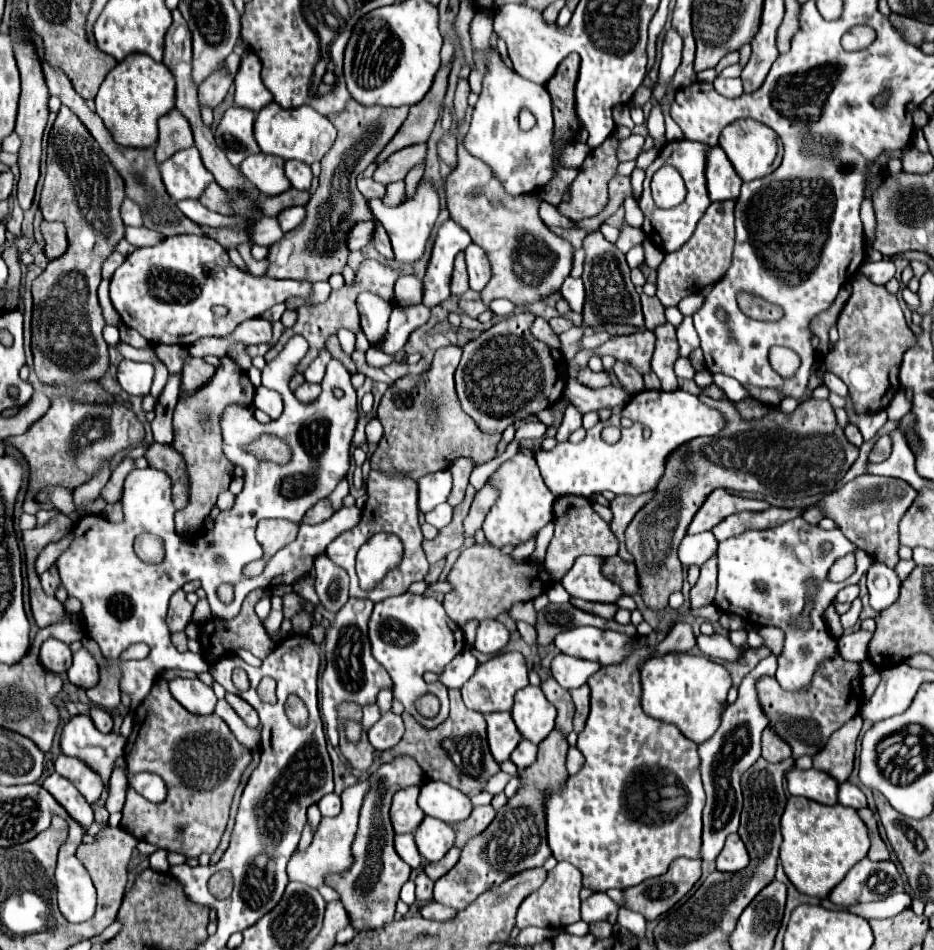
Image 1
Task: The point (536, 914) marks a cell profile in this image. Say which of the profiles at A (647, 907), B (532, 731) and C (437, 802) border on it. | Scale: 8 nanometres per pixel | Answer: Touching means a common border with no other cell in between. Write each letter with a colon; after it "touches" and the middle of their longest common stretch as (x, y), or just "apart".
A: apart
B: apart
C: apart

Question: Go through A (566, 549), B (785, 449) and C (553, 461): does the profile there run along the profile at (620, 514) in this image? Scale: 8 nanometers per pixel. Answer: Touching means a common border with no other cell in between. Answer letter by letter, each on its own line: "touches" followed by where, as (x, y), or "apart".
A: touches (616, 538)
B: touches (630, 522)
C: touches (633, 495)

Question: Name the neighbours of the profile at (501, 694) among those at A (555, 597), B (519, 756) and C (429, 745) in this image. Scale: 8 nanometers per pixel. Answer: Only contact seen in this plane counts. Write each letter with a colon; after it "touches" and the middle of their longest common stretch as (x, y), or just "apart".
A: apart
B: apart
C: touches (469, 707)

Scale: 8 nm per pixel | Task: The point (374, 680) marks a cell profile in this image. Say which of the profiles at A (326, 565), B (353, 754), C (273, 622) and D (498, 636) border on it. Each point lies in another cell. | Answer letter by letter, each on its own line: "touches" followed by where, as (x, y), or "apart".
A: touches (343, 605)
B: touches (339, 738)
C: apart
D: apart

